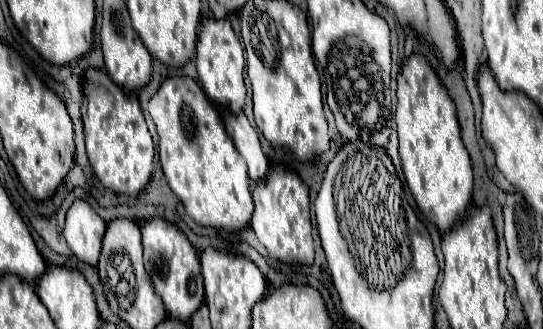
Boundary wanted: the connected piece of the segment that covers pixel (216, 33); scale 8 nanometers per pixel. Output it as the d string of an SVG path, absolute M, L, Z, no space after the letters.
M213 17L205 19L199 25L197 73L199 73L199 85L217 107L229 107L233 113L239 113L243 109L245 105L243 69L245 69L245 51L239 39L235 37L231 23L227 19L213 19Z

